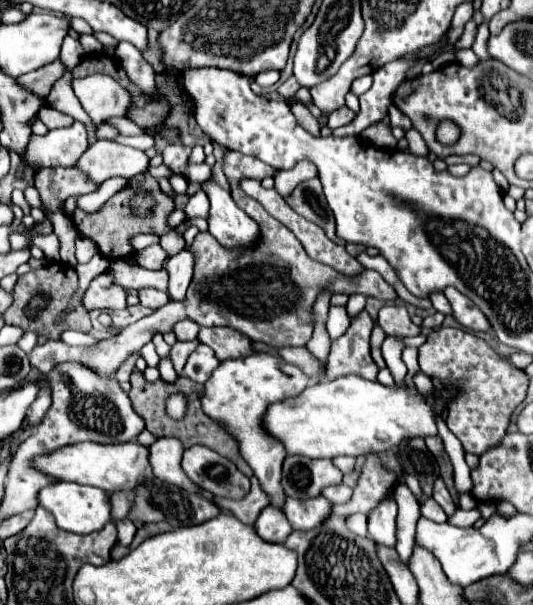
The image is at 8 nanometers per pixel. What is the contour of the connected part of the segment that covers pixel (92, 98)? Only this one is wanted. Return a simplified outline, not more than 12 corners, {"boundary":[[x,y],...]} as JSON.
{"boundary":[[103,73],[73,79],[95,125],[123,117],[129,93]]}

